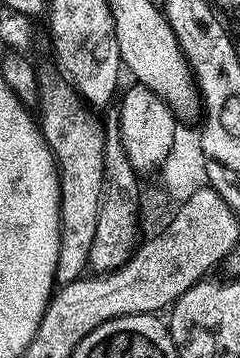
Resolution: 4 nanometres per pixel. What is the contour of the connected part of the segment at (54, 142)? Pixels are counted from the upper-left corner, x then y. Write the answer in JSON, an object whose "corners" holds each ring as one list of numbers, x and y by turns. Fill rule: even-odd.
{"corners":[[44,73,38,78,37,115,41,120,43,140,55,154,59,168,59,253,55,282,62,285,80,278,89,267,89,251,102,205,106,133,104,120,94,115,96,112,66,78,58,79]]}

